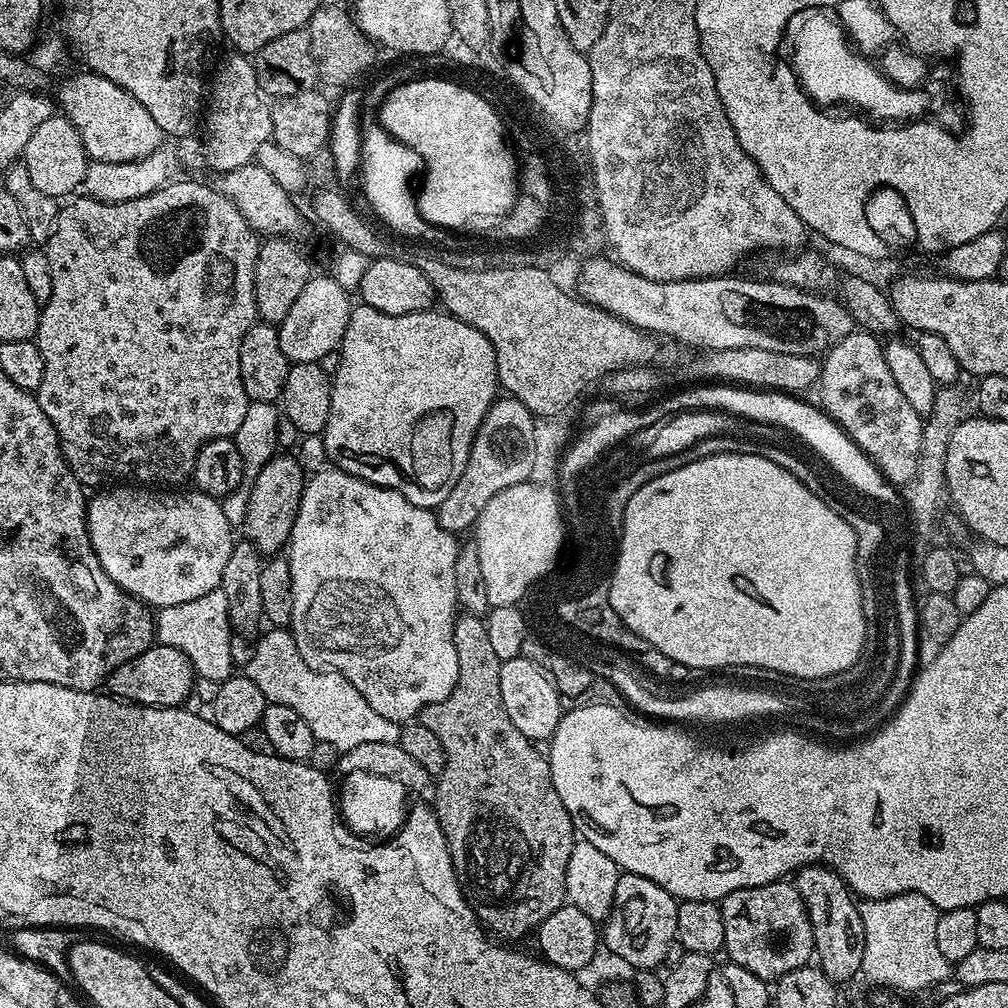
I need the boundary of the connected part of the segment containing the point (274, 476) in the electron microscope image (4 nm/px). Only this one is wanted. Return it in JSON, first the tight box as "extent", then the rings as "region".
{"extent":[242,454,306,554],"region":[[[277,454],[255,473],[253,480],[256,481],[252,484],[252,493],[246,496],[248,516],[242,528],[248,531],[247,539],[256,545],[257,551],[261,554],[276,554],[287,545],[292,536],[294,518],[306,483],[306,472],[300,469],[294,457]]]}

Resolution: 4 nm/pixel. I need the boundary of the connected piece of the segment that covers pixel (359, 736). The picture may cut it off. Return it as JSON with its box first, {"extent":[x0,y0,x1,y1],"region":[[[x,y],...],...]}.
{"extent":[246,628,400,752],"region":[[[273,628],[267,629],[267,633],[262,635],[260,640],[253,645],[253,651],[251,660],[246,666],[246,675],[250,678],[252,682],[254,682],[255,686],[258,687],[264,696],[264,699],[267,703],[288,706],[292,710],[297,711],[299,715],[306,721],[306,726],[310,727],[310,732],[314,734],[317,743],[321,745],[330,744],[332,747],[338,749],[338,752],[345,752],[350,749],[355,748],[355,746],[360,746],[362,744],[367,743],[397,743],[399,741],[400,729],[399,723],[397,721],[392,721],[390,719],[384,719],[368,702],[366,702],[366,698],[363,698],[362,694],[358,694],[358,690],[354,689],[354,686],[350,685],[348,679],[345,678],[344,675],[340,675],[337,672],[330,672],[327,670],[319,670],[316,668],[312,668],[301,656],[301,652],[297,648],[297,643],[294,642],[294,638],[289,629],[283,628]]]}

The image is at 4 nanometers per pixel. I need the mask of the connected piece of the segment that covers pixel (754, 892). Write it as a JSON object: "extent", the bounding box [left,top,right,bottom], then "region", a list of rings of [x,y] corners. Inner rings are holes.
{"extent":[719,880,816,982],"region":[[[775,880],[766,886],[734,890],[719,901],[727,959],[746,966],[750,974],[775,982],[813,959],[816,943],[808,910],[795,883]]]}

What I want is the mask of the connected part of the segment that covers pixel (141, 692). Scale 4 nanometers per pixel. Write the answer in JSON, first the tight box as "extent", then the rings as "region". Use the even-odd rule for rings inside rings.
{"extent":[106,642,198,708],"region":[[[156,642],[147,648],[138,658],[130,658],[130,662],[122,662],[106,681],[107,695],[115,696],[130,704],[144,704],[147,708],[178,708],[185,703],[184,699],[192,692],[192,683],[198,677],[186,654],[174,650],[172,646]]]}

